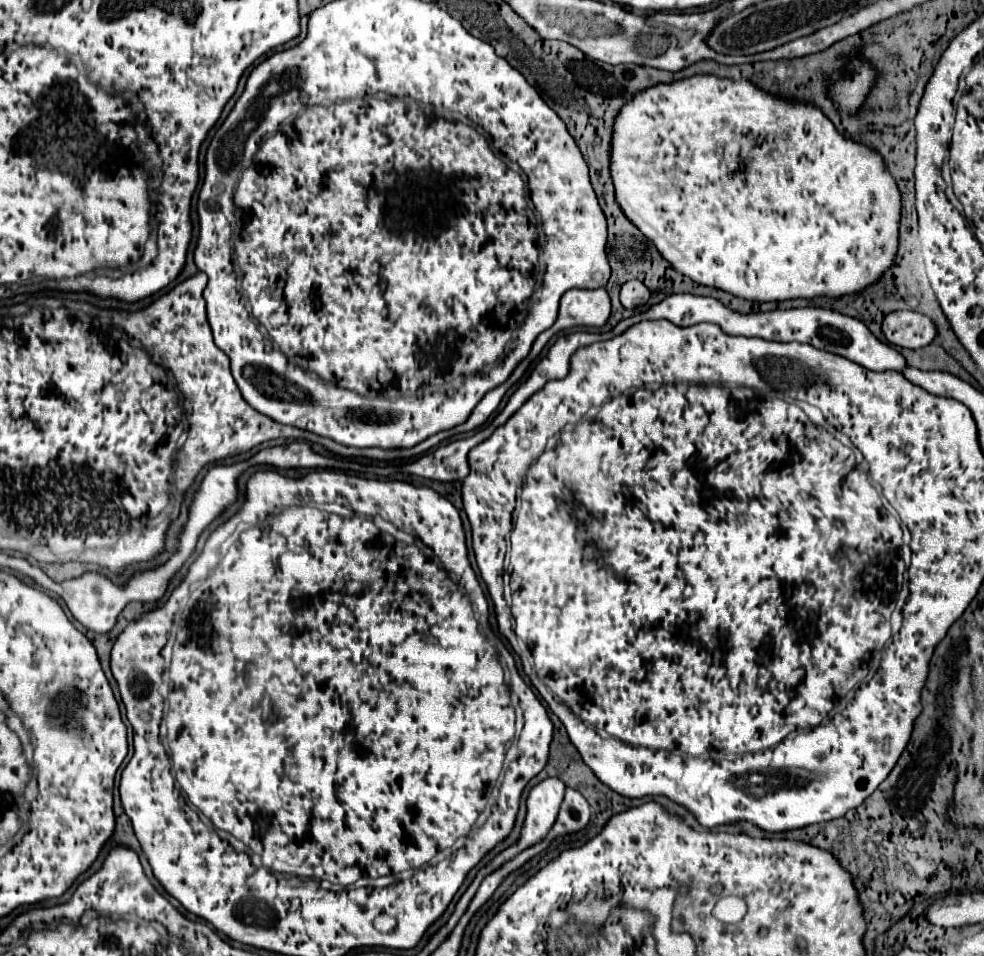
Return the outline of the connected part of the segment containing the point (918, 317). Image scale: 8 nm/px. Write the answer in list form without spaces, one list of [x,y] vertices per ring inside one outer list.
[[[894,311],[886,315],[882,323],[882,333],[888,343],[906,349],[920,349],[930,345],[936,337],[934,323],[916,311]]]

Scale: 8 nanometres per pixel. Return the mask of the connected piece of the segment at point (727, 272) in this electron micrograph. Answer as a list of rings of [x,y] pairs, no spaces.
[[[694,75],[690,79],[670,85],[656,85],[638,93],[628,105],[622,107],[614,123],[612,179],[616,187],[616,199],[624,215],[658,247],[662,257],[676,271],[696,283],[718,287],[750,301],[786,301],[796,297],[810,299],[816,295],[840,297],[862,291],[884,275],[884,271],[894,263],[894,255],[898,251],[900,191],[896,181],[888,175],[882,157],[876,151],[864,149],[862,145],[838,135],[834,125],[822,115],[820,109],[778,99],[746,79],[730,81],[718,79],[714,75]]]

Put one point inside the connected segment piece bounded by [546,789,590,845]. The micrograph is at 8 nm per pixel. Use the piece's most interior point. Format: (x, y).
(575, 814)

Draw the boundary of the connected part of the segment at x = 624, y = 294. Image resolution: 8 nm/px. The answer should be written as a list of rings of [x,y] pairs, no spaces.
[[[626,281],[620,287],[620,301],[626,309],[634,309],[638,305],[646,305],[650,299],[650,291],[640,281]]]

